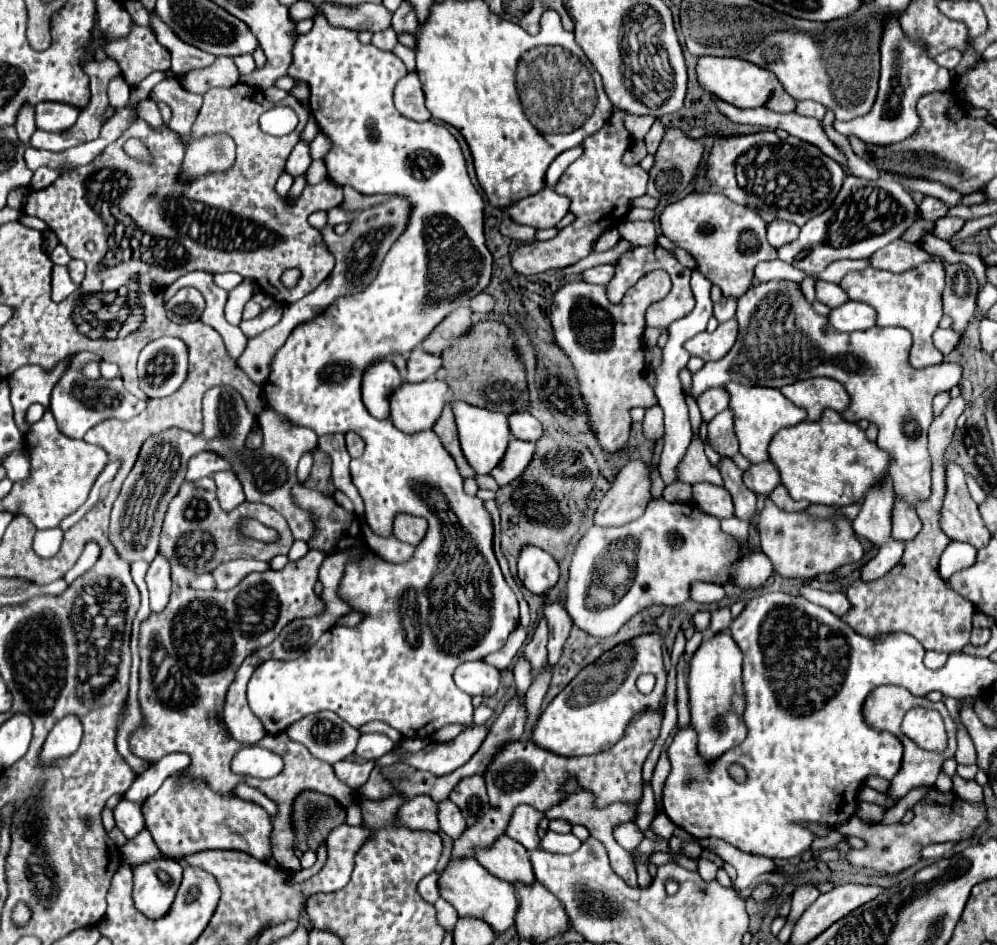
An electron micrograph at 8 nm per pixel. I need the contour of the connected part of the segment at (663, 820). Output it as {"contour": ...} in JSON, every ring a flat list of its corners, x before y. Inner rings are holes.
{"contour":[[659,813,655,817,650,825,652,830,659,837,669,840,673,836,675,824,664,813]]}

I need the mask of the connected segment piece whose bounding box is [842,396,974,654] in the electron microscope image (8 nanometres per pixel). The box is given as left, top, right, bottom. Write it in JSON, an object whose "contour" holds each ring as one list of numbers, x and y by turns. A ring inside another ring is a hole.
{"contour":[[962,396,952,398,950,404,944,408,944,412,938,418,934,418,934,422,930,424,928,450,932,456,932,492,930,492,930,498,920,500,916,506,916,512,924,524,920,534,914,540,906,542,902,560,886,576,872,582,864,582,858,578,846,590,846,596,852,602,852,610,844,614,842,620,848,622,858,634,876,636,880,632,906,632,914,636,926,650,944,652,944,654,960,652,970,642,974,606,972,602,956,594,952,588,948,588,946,582,936,572,938,558,944,546,948,546,950,542,950,538,946,538,946,534,940,530,940,524,938,524,938,512,946,494,944,448,952,440,956,420,964,412,964,404,966,402],[894,590,900,590,900,592,894,596]]}

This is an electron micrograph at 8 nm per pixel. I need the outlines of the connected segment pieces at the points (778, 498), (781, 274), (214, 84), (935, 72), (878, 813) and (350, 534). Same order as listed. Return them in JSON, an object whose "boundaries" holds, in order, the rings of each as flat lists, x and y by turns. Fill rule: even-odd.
{"boundaries":[[[782,484,776,486,776,490,772,490,772,494,768,494,768,498,770,498,780,510,786,510,786,512,800,512,800,510,804,510,804,508,810,506,810,502,804,502,804,500,796,502,796,500,792,500]],[[766,260,766,262,758,263,754,270,754,278,758,278,760,282,766,280,792,280,792,282,802,282,806,278,804,272,792,268,790,264,782,262,782,260]],[[218,56,212,66,190,70,182,76,176,76,172,70,166,70,164,74,166,78,176,78,184,90,192,94,202,94,202,96,212,88,230,88,238,84,238,78,240,78,234,60,228,56]],[[888,14,886,26,882,34,880,54,882,54,882,70,880,70,880,90,872,110,850,122,834,122,834,128,844,136,858,136,868,146,890,146,910,138,918,128,920,120,916,120,916,102,924,94,932,92,948,92,950,74,946,68,938,66,934,60,926,56,922,42,910,42,900,28,900,16]],[[860,802,858,810,856,810,856,816,866,818,866,820,874,820,874,822,878,822,884,814,886,814,886,810,882,806,870,804,870,802]],[[318,12,314,16,314,26,308,34,304,36,298,36,296,42,294,42,294,48,292,48,292,66,288,68,288,76,292,78,298,78,298,80,306,80,306,84,310,86,310,110,312,110,312,116,316,118,318,126,320,126,320,132,330,140,332,148,330,152,324,156,324,164,328,168,328,178,332,182,336,182,338,186,350,186,354,188,356,192,360,194,398,194,398,196,404,196,404,200,408,202,410,206,410,214,408,214,408,222,406,222,406,230,400,234,400,238,394,242,394,246,388,250,386,258,384,258,384,264,380,266,380,272,376,276,376,280,360,294,356,296,348,296,348,298,338,298,318,320,310,322,310,324,304,324,304,326,298,326,286,340,286,344,280,348,280,352,276,352,276,356,272,358,270,362,270,374,268,374,268,382,262,386,262,394,264,394,264,402,268,408,276,410,278,414,282,414,290,424,294,426,304,426,304,428,310,428,314,430,318,436,324,436,324,434,332,434,332,432,356,432,364,442,366,442,366,450,364,450,364,456,358,459,352,459,350,462,350,474,354,486,358,488,362,500,364,500,364,506,366,506,366,522,370,524,370,528,374,532,392,532,392,520,398,512,406,512,406,514,412,514,412,516,422,516,428,520,428,535,425,535,424,539,415,548,415,557,411,557,408,562,402,564,394,564,394,562,384,562,384,558,372,554,372,552,366,552,364,550,364,538,362,538,362,532,360,532,360,522,356,518,356,514,344,510,332,496,328,494,322,494,318,490,312,490,312,488,306,488,302,484,296,484,292,488,292,498,294,502,310,512,310,520,312,520,312,526,314,526,315,534,312,534,312,538,308,540,308,548,310,550,320,550,324,552,324,556,334,556,334,554,340,554,340,552,346,552,350,554,350,560,346,562,345,574,341,580,340,586,338,586,338,596,348,602,348,606,352,606,352,610,356,612,362,612,364,618,358,626,354,628,340,628,340,630,328,630,322,634,322,638,306,652,302,654,300,658,296,660,290,660,290,662,282,662,282,660,266,660,264,664,260,664,254,672,254,676,250,678,248,682,248,704,252,706,252,712,262,720,264,728,268,734,278,734,278,732,284,732,290,724,298,722,300,718,308,716,308,714,314,714,314,712,322,712,322,710,332,710,336,712,344,722,348,722,350,726,354,728,360,728,362,724,366,722,372,722,372,720,382,720,386,722,388,726,396,728,402,736,406,738,430,738,436,730,448,726,448,724,460,724,460,726,468,726,472,724,472,702,470,702,470,696,464,694,462,690,458,690,454,686,454,680,452,680,452,674,454,670,464,664,464,662,472,662,472,660,482,660,486,658,490,652,496,652,504,646,508,634,516,628,518,624,518,600,512,592,512,588,506,584,502,572,500,572,500,566,496,562,496,556,492,552,492,520,488,516,488,512,484,510,482,506,482,500,476,498,476,496,466,496,464,490,462,490,462,476,458,474,456,470,456,464,452,460,452,456,444,450,444,446,440,444,438,436,432,432,432,430,424,430,424,432,416,432,416,434,404,434,400,432,390,420,376,420,374,416,370,416,370,412,366,410,366,406,362,404,360,400,360,380,362,380,362,372,364,368,378,360,378,358,384,358,384,356,390,356,392,352,398,352,398,354,408,354,414,346,418,346,430,332,432,328,446,316,450,314,452,310,456,310,458,306,466,306,470,298,474,298,476,294,480,294,488,282,490,282,490,274,492,274,492,256,484,244,484,214,482,214,482,208,484,208,484,200,482,196,476,192,476,188,472,186,470,178,468,178,468,172,466,172,466,162,464,162,464,156,462,156,462,150,460,150,460,144,456,142,456,138,442,126,442,124,436,124,432,120,426,120,426,122,414,122,414,120,408,120,404,118,396,108,394,108,394,102,392,102,392,92,394,92,394,86,400,78,404,78,408,72,406,72,406,66,400,58,396,58,392,52,382,52,378,50,376,46,372,44,362,44,358,40,358,32,356,30,348,30,348,28,336,28,332,26,322,12],[434,496,440,496,448,510,446,512,434,512,432,510,432,502,434,502],[352,552,362,552,360,554,360,560,356,562,354,560,354,554]]]}

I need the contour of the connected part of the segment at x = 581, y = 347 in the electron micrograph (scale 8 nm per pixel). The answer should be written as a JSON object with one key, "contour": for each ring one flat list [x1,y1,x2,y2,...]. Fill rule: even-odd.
{"contour":[[656,270,640,278,620,304,612,304,608,300,604,286,588,282,570,282,554,296,550,316,554,342,560,350,564,350,576,370,580,398,584,398,588,414,588,426,606,454,616,454,628,442,630,410,634,406,652,408,658,404,654,390,644,380,644,310,652,302,664,298,668,290,668,274]]}

